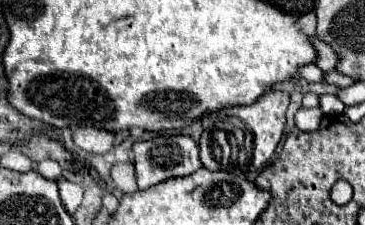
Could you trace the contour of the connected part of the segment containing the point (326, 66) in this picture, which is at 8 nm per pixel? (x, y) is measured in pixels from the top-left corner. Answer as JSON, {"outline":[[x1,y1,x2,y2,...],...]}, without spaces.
{"outline":[[311,36,309,40,311,40,311,44,315,46,315,52,317,52,315,66,317,66,317,68,321,68,323,72,333,70,333,68,335,68,335,62,337,62,337,54,335,54,329,46,325,46,321,40,317,40,317,42,315,42,315,36]]}

